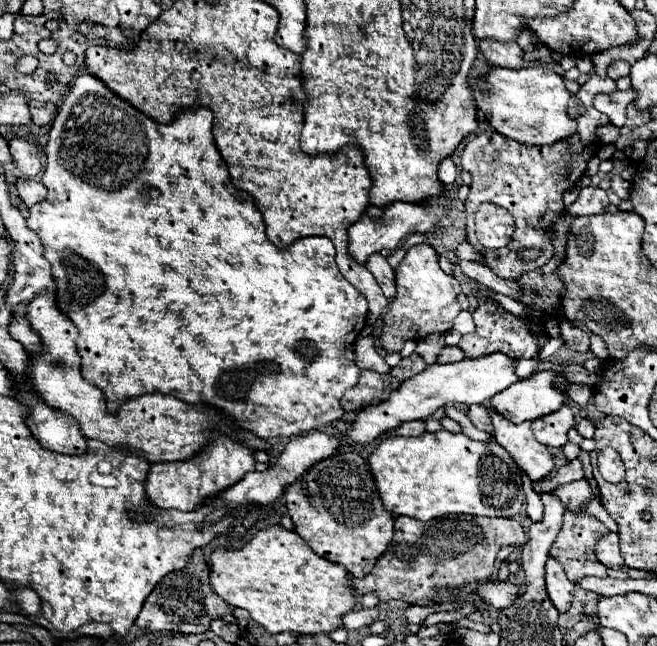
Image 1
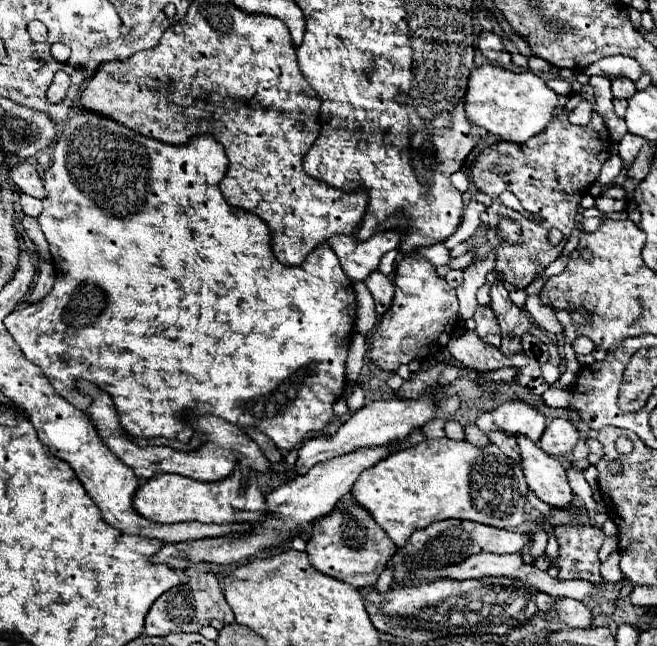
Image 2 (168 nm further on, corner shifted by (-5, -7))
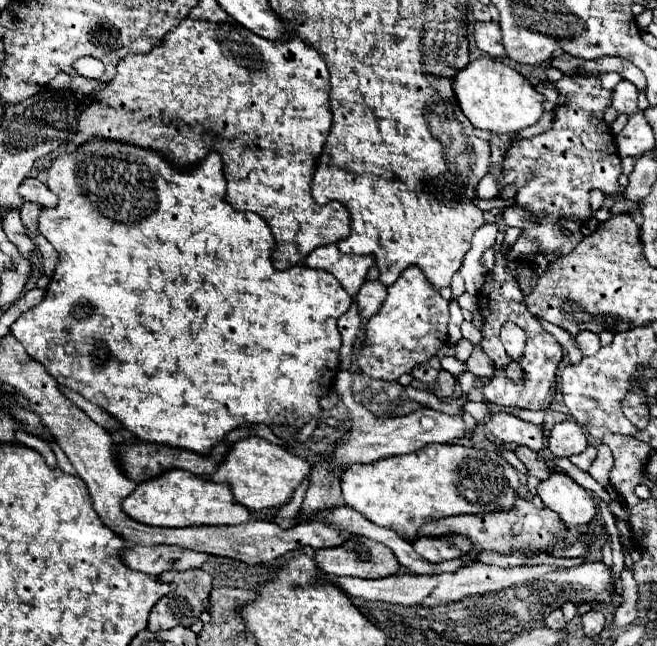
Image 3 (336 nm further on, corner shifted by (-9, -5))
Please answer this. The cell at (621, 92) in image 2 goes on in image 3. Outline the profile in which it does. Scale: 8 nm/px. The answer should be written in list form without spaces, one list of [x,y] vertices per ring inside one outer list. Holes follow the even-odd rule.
[[[621,79],[613,89],[613,107],[617,113],[635,113],[637,111],[637,87],[631,81]]]

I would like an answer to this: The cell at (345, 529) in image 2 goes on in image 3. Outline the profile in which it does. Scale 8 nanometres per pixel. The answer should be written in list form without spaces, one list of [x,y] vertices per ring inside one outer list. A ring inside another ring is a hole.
[[[351,537],[343,545],[331,549],[317,549],[315,561],[319,569],[327,575],[351,575],[361,579],[379,579],[397,575],[399,561],[395,553],[383,543],[369,541],[365,537]]]

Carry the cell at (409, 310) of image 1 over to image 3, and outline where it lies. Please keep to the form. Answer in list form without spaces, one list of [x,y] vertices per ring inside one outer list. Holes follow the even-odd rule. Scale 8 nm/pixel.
[[[417,265],[407,267],[389,287],[389,295],[379,313],[367,321],[365,345],[359,355],[361,371],[373,379],[399,379],[415,365],[437,355],[437,351],[447,343],[447,323],[449,301],[443,299],[437,289],[431,289],[431,283],[423,277],[423,271]]]

